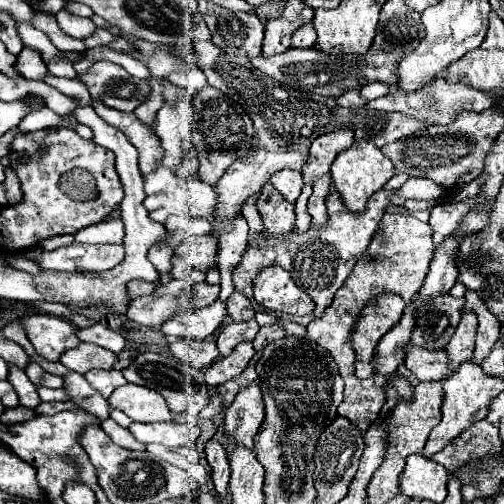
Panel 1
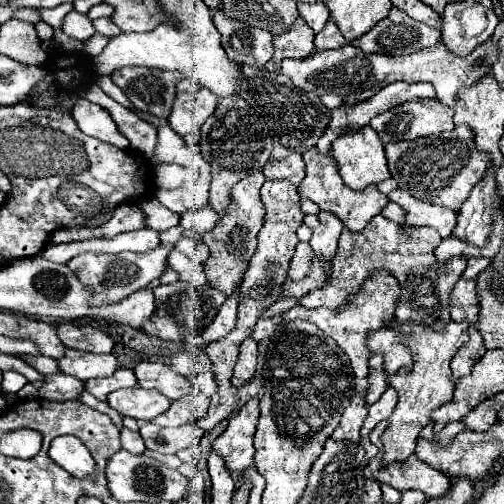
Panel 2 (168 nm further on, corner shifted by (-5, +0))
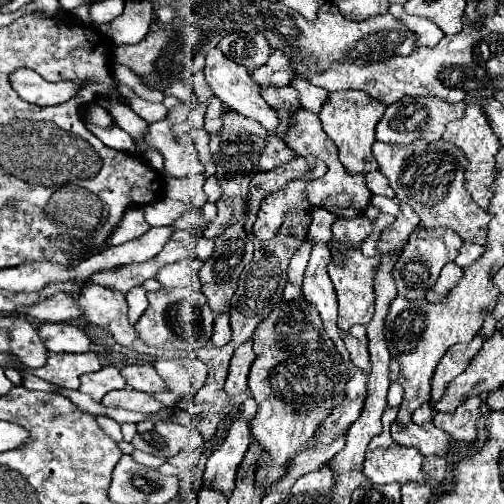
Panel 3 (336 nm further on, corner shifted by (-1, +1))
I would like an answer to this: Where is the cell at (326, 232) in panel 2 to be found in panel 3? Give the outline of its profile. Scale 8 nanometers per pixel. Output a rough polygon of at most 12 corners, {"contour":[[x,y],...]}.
{"contour":[[315,245],[303,297],[317,307],[343,361],[349,351],[337,329],[337,295],[327,275],[331,251]]}

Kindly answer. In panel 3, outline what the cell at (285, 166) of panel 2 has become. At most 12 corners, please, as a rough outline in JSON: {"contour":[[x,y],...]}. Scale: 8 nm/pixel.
{"contour":[[269,135],[259,155],[259,169],[269,171],[297,155],[283,139]]}

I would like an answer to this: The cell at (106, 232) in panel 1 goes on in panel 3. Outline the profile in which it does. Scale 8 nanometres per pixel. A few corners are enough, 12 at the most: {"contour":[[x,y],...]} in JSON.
{"contour":[[161,197],[144,206],[151,227],[171,225],[185,211],[181,201]]}

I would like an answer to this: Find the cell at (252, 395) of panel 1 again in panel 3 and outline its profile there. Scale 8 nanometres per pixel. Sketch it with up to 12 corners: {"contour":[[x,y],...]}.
{"contour":[[249,423],[231,425],[207,459],[203,485],[229,495],[251,443]]}

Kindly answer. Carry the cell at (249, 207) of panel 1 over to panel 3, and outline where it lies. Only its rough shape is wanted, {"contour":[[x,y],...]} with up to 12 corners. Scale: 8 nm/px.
{"contour":[[229,315],[215,317],[211,337],[215,347],[231,341]]}

